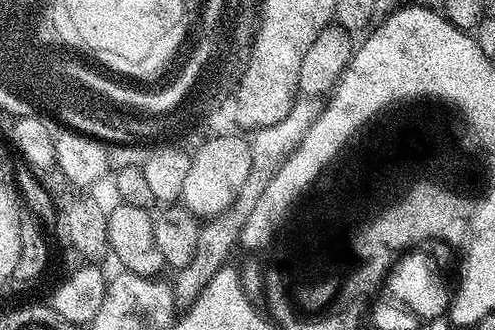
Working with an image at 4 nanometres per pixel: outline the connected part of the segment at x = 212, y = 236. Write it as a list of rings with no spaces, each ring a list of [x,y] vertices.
[[[298,97],[293,100],[293,108],[283,117],[283,121],[277,121],[275,125],[261,128],[248,136],[251,149],[251,169],[247,173],[247,181],[243,181],[243,189],[235,197],[235,201],[228,210],[212,218],[209,224],[204,224],[199,233],[199,245],[195,249],[195,257],[191,265],[187,265],[182,271],[176,272],[171,279],[174,301],[181,309],[188,309],[196,299],[211,285],[211,279],[215,273],[219,273],[221,267],[230,262],[229,250],[238,246],[243,225],[247,225],[247,217],[255,205],[259,205],[259,197],[263,197],[263,189],[271,185],[271,177],[287,161],[290,153],[299,146],[303,137],[307,137],[307,131],[311,129],[313,122],[321,116],[323,103],[317,97]]]

